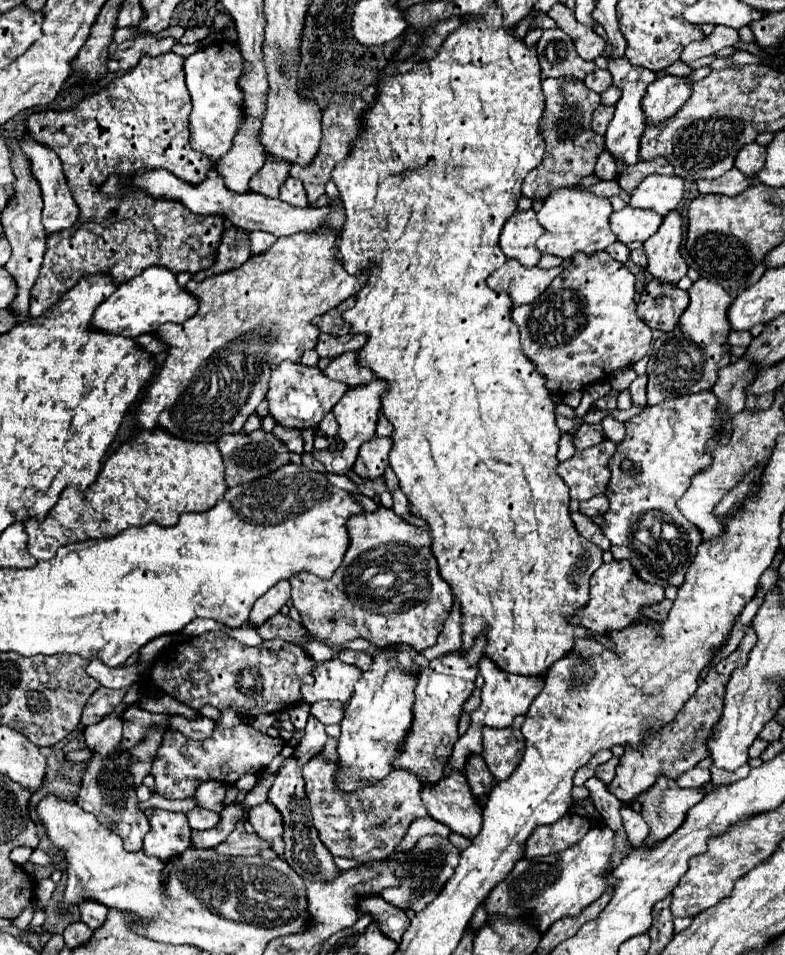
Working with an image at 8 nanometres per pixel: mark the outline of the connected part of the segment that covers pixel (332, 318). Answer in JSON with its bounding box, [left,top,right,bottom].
[313,309,349,335]

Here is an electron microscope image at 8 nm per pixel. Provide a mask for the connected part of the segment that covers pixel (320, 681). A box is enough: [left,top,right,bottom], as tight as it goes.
[301,659,361,705]

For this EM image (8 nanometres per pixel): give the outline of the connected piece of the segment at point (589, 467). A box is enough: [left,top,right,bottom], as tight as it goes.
[557,439,615,501]

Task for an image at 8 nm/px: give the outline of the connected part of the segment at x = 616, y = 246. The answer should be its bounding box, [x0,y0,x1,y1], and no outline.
[607,241,629,263]

